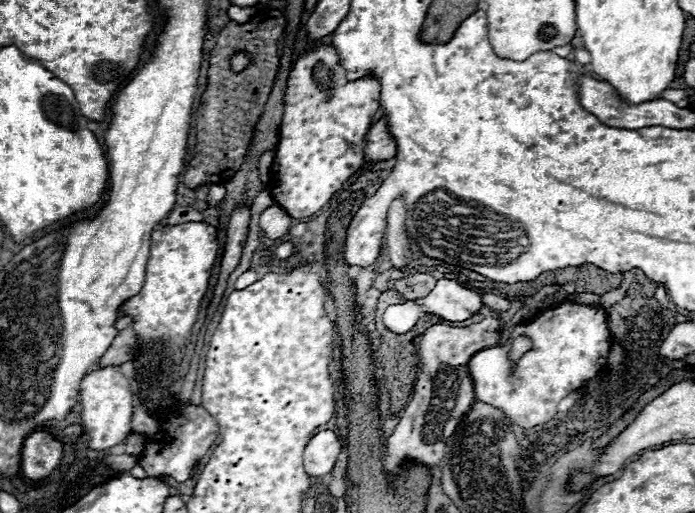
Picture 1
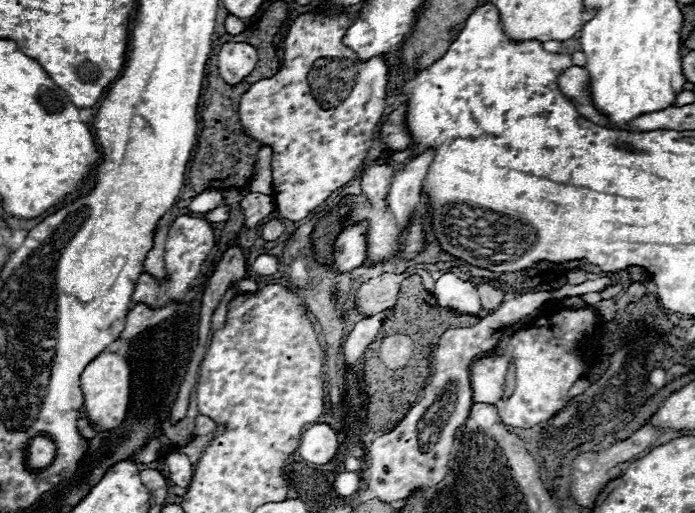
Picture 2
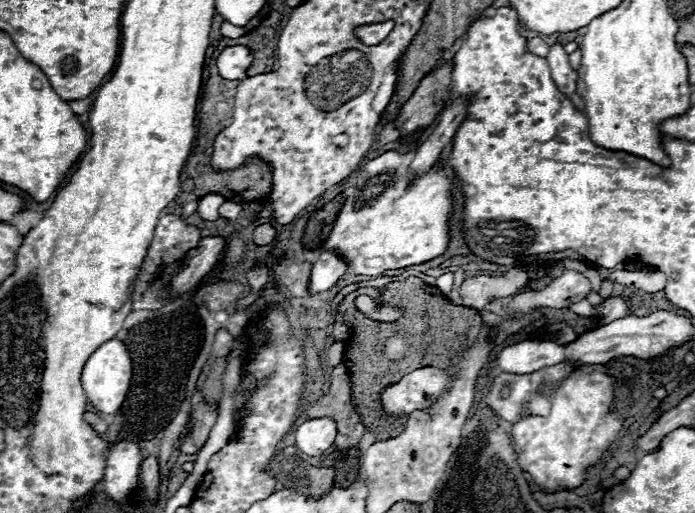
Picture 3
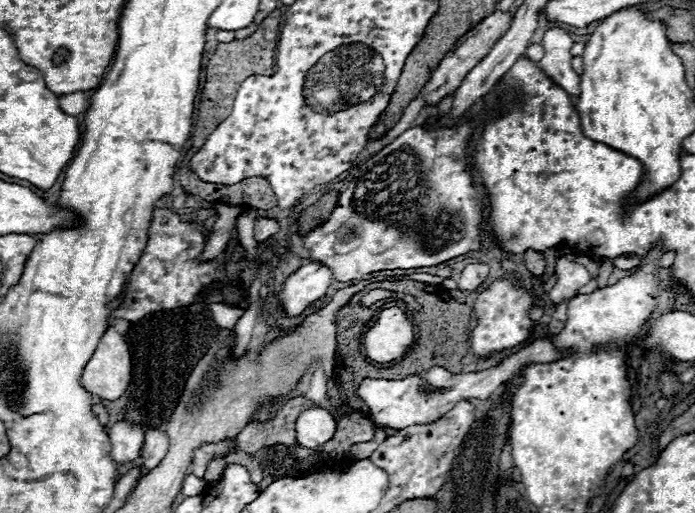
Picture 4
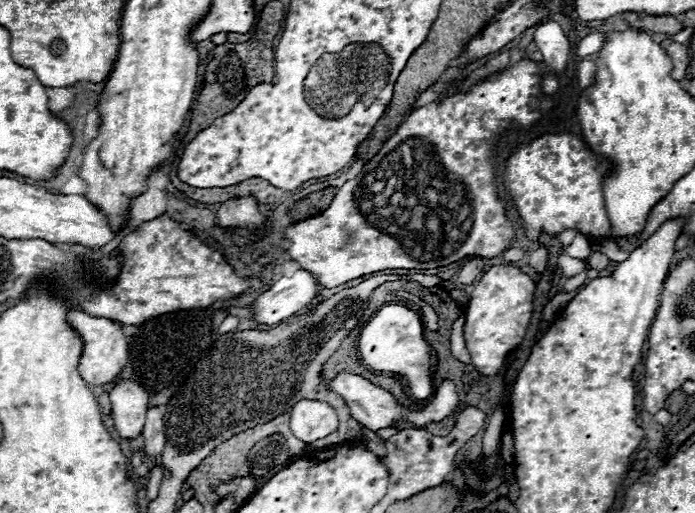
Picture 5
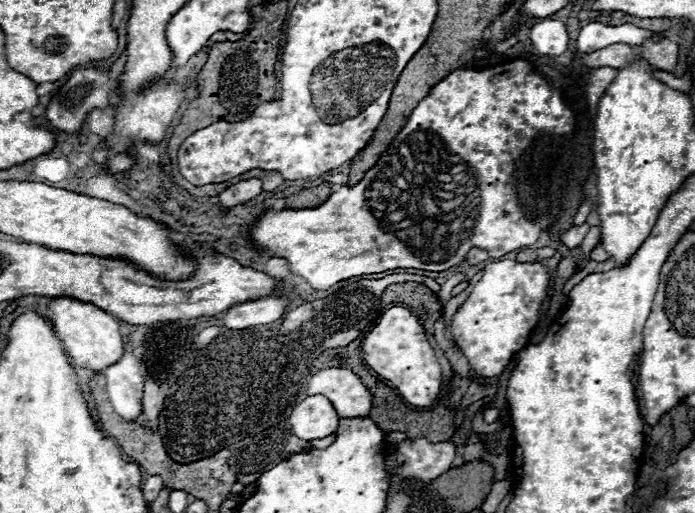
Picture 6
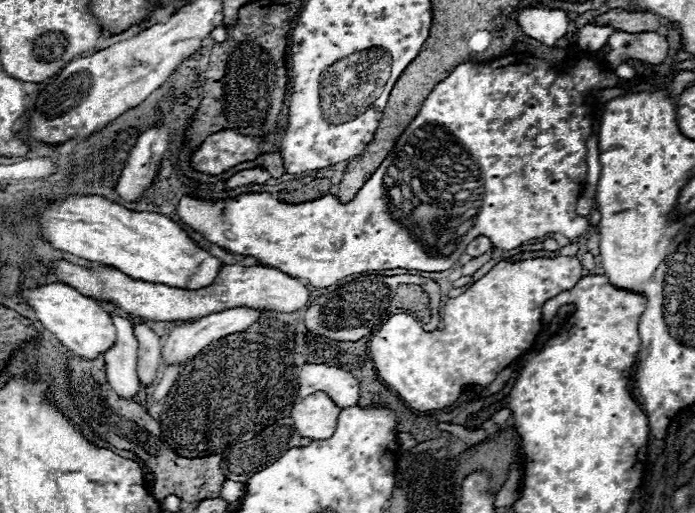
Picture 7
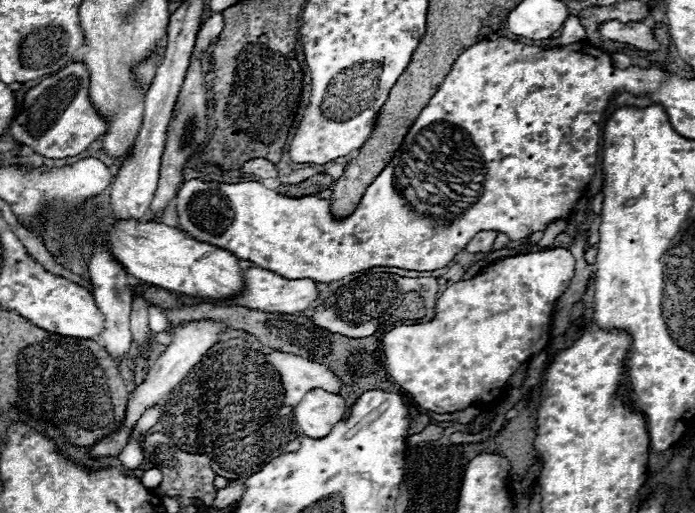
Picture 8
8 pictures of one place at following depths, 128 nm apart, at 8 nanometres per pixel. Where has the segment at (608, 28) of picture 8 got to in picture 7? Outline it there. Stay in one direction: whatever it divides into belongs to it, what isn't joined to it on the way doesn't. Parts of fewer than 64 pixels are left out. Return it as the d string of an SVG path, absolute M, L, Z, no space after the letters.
M616 30L608 46L612 48L612 60L616 56L616 62L608 62L608 66L614 70L618 64L626 60L642 60L646 64L662 64L664 58L668 56L668 40L666 36L660 36L658 32L638 32L638 34L628 34L622 30Z

